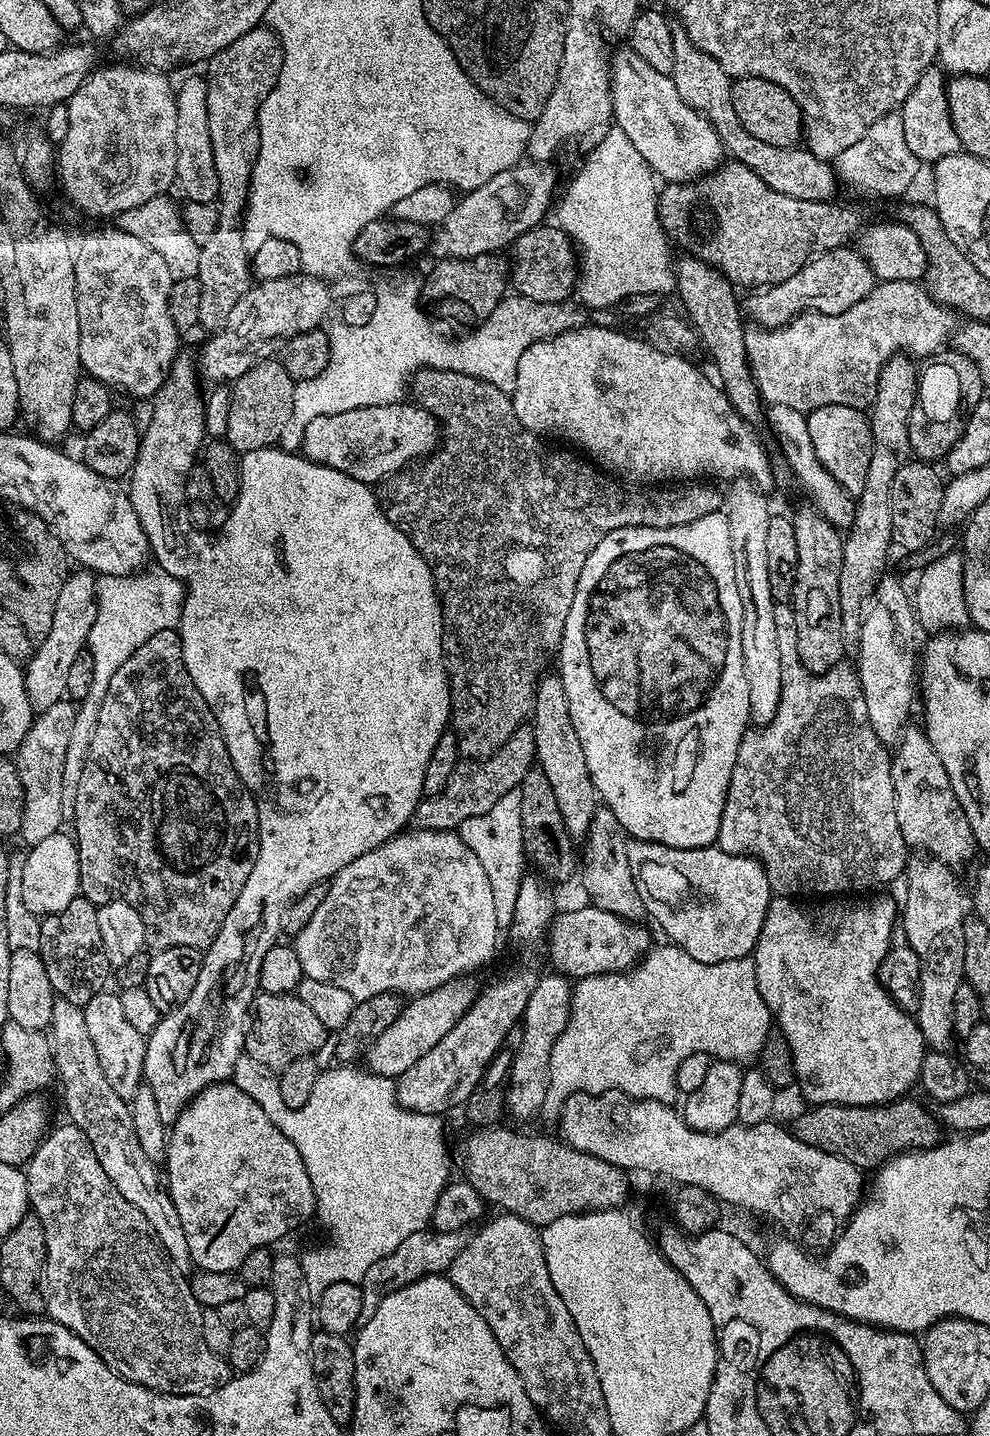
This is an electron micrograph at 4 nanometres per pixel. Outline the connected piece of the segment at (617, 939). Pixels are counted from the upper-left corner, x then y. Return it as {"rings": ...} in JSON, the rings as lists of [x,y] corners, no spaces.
{"rings":[[[591,906],[572,908],[555,917],[548,929],[546,945],[552,955],[552,964],[557,973],[573,981],[585,980],[588,976],[601,976],[607,972],[626,972],[635,968],[653,947],[654,941],[639,923],[618,918],[610,910],[598,910]]]}

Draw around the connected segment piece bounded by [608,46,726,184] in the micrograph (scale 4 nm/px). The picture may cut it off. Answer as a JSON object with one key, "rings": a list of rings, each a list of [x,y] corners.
{"rings":[[[624,46],[611,53],[608,77],[615,127],[624,132],[630,142],[634,142],[634,150],[638,150],[638,154],[646,158],[648,167],[661,181],[682,184],[689,180],[698,180],[720,167],[726,156],[724,143],[718,138],[712,123],[701,112],[682,102],[682,94],[678,94],[669,73],[654,70],[654,66],[646,62],[646,58],[639,56],[631,46]]]}

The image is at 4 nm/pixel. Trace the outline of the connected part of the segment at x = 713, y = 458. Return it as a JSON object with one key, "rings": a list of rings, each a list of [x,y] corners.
{"rings":[[[569,327],[568,331],[559,332],[557,336],[534,342],[534,346],[530,346],[526,350],[526,354],[522,354],[522,358],[518,358],[518,378],[514,382],[514,390],[510,393],[514,414],[526,430],[535,432],[541,438],[553,436],[556,439],[553,441],[556,442],[560,442],[560,439],[569,440],[573,444],[569,444],[573,449],[579,450],[581,453],[588,452],[584,454],[589,461],[595,462],[601,469],[607,470],[620,478],[633,476],[636,479],[633,481],[636,482],[668,482],[671,481],[668,480],[671,476],[681,476],[679,478],[681,481],[692,482],[699,477],[696,476],[699,472],[709,472],[710,475],[717,476],[717,478],[712,477],[717,481],[731,482],[737,478],[747,478],[761,490],[768,490],[768,487],[773,487],[771,461],[769,455],[764,454],[755,434],[752,433],[755,432],[753,425],[747,424],[736,413],[734,406],[730,406],[723,387],[715,379],[712,379],[713,381],[707,380],[690,361],[683,360],[682,357],[675,356],[675,354],[680,354],[675,351],[672,352],[663,352],[660,348],[654,348],[652,345],[626,336],[622,332],[615,332],[612,328]]]}

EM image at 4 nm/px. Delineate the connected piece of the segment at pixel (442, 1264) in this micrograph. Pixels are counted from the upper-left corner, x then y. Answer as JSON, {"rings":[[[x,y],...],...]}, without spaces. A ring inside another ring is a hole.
{"rings":[[[425,1230],[410,1234],[406,1242],[398,1246],[386,1258],[374,1262],[370,1270],[366,1270],[362,1281],[362,1317],[367,1318],[378,1310],[382,1298],[386,1298],[394,1290],[402,1290],[402,1286],[410,1286],[410,1282],[418,1282],[427,1276],[438,1276],[447,1273],[448,1267],[462,1254],[462,1250],[467,1246],[470,1236],[467,1231],[459,1232],[437,1232],[435,1230]]]}

